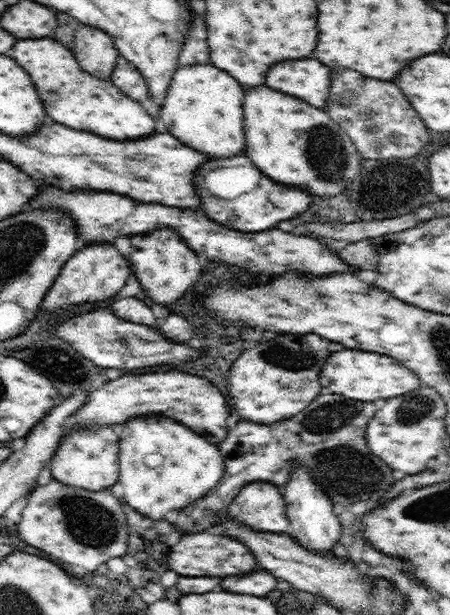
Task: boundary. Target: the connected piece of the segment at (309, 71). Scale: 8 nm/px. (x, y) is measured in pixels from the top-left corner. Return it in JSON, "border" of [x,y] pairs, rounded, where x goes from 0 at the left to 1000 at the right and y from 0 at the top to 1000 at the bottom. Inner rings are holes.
{"border":[[[631,98],[596,111],[587,137],[609,146],[687,166],[702,176],[720,176],[736,141],[736,114],[711,98]]]}

